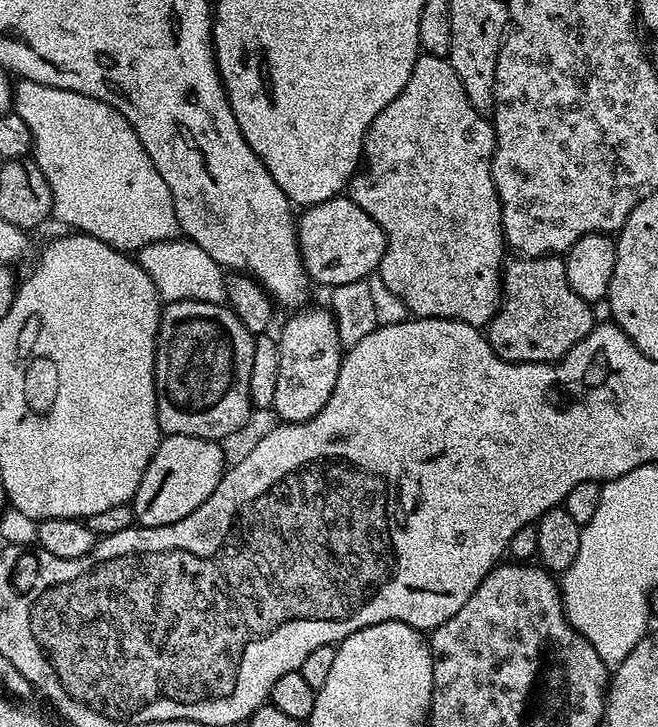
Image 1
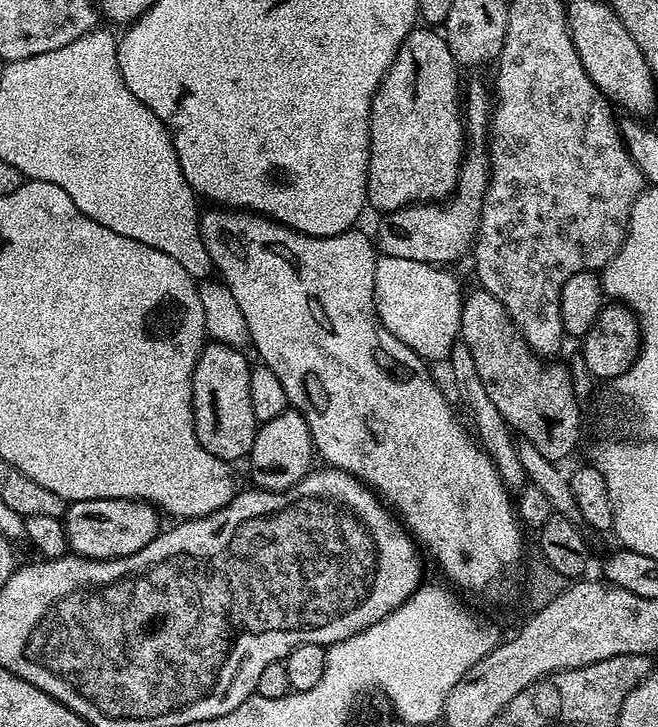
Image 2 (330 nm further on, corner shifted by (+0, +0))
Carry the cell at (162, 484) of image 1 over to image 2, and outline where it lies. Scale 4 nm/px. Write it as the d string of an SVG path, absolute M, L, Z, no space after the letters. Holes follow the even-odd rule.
M73 500L62 517L69 549L88 560L113 560L138 554L162 531L161 513L144 500Z

